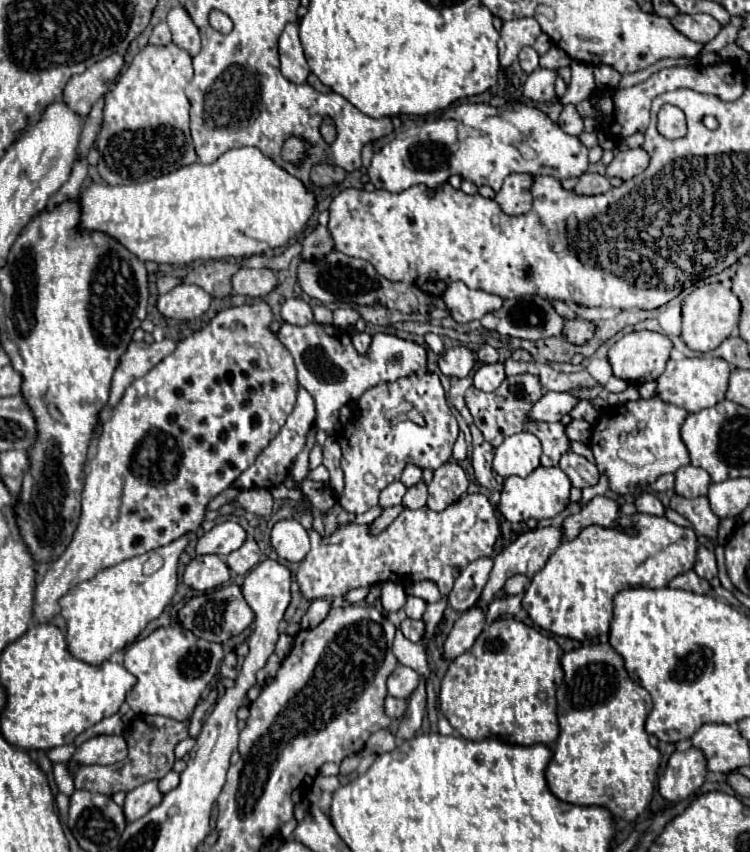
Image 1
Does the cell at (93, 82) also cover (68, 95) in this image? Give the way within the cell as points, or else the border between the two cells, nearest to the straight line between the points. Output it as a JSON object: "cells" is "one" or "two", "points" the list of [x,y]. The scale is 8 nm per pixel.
{"cells":"one","points":[[92,85]]}

